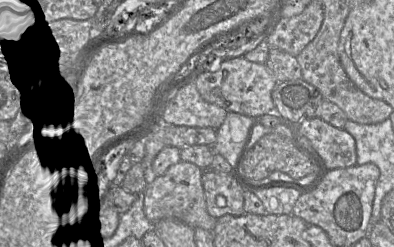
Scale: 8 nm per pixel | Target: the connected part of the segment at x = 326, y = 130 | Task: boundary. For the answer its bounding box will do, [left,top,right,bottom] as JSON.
[299,116,357,172]

